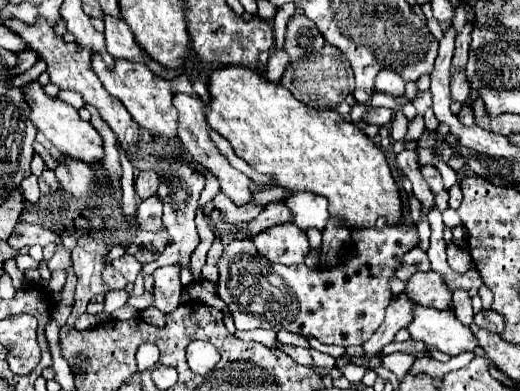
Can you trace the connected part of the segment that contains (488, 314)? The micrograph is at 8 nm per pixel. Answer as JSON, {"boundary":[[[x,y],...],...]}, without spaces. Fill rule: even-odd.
{"boundary":[[[480,310],[476,316],[474,316],[476,324],[488,332],[494,332],[494,334],[502,334],[504,332],[504,316],[500,316],[498,312],[494,310]]]}

